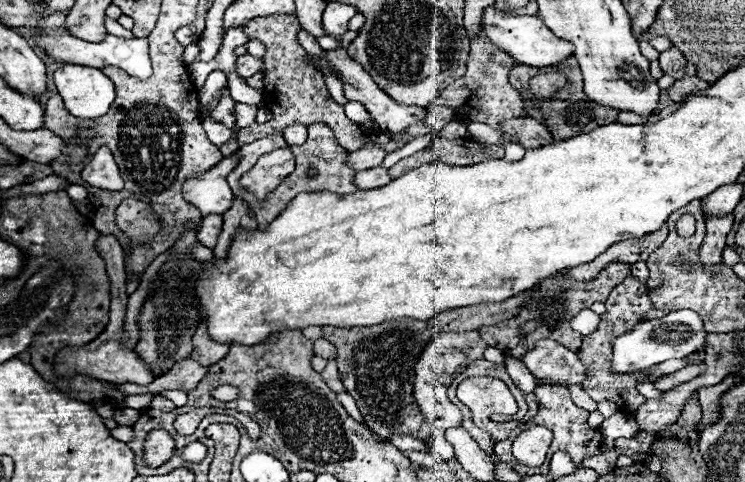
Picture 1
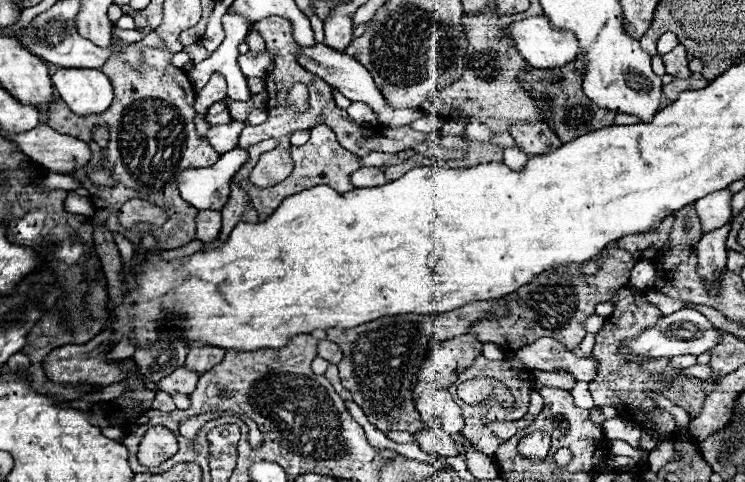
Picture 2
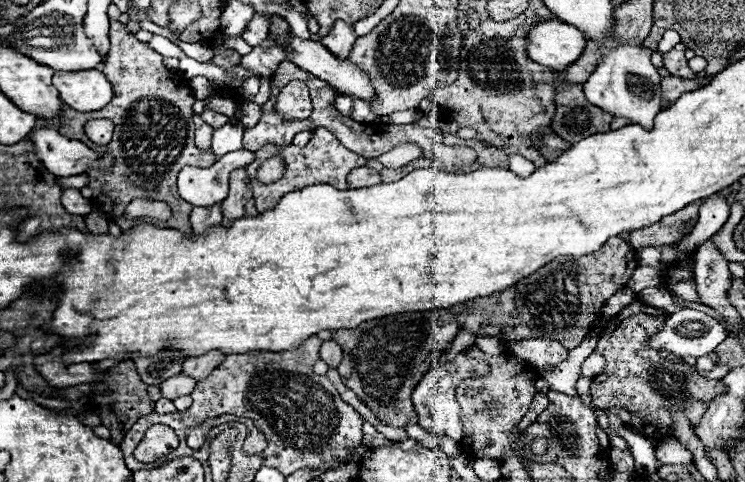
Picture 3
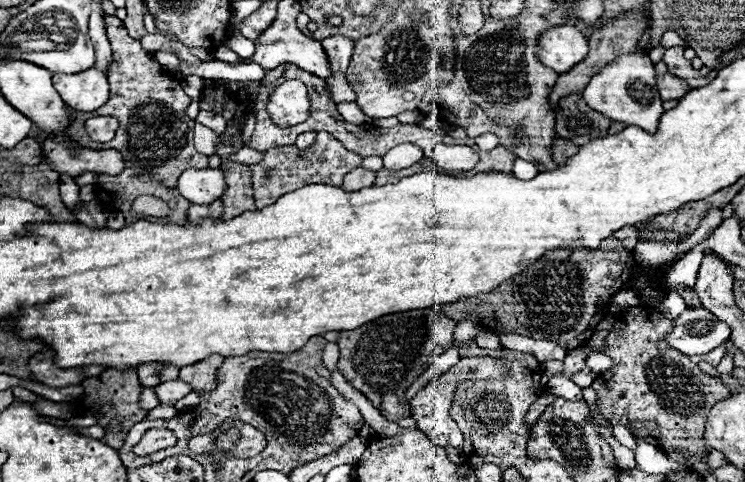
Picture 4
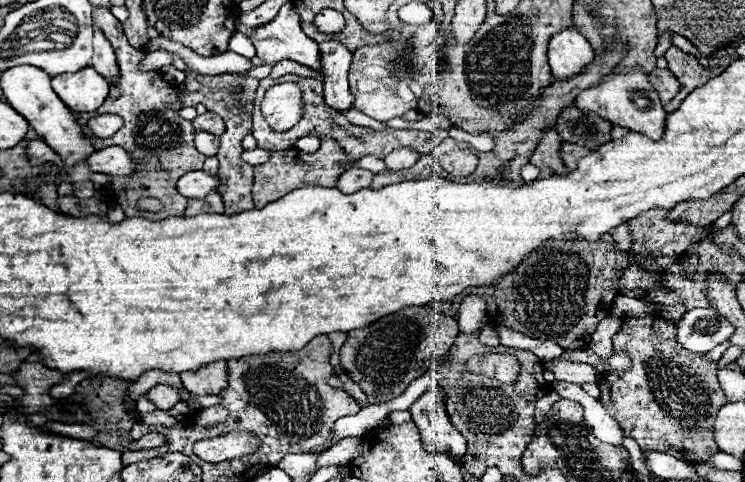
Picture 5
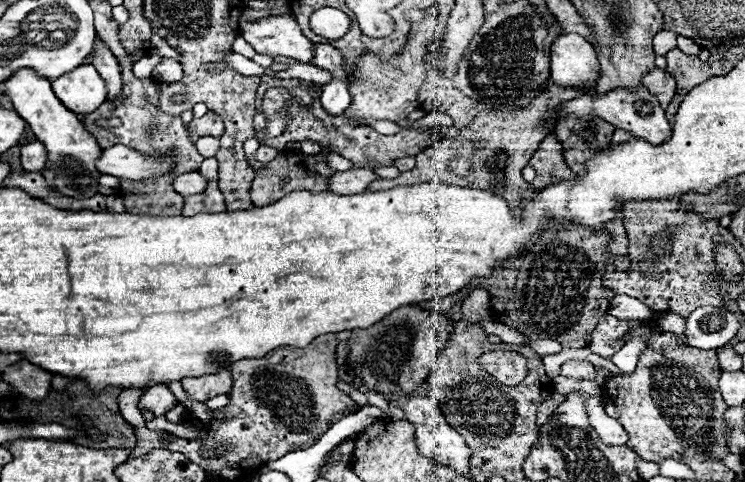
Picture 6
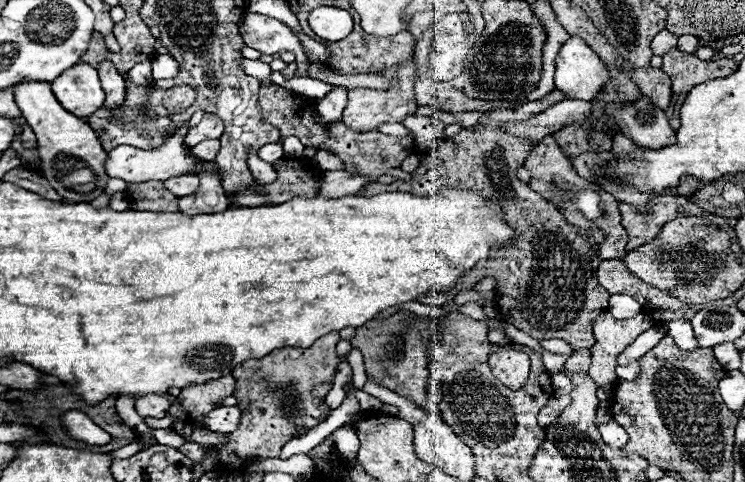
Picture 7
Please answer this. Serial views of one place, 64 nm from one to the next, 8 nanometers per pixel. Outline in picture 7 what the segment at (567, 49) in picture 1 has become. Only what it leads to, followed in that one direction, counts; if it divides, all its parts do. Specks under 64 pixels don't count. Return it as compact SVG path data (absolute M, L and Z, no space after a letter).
M572 36L560 48L558 58L556 58L556 76L554 76L554 82L556 82L556 88L562 88L562 92L568 94L568 98L572 98L572 100L594 100L596 94L602 92L602 88L604 88L604 84L608 80L610 80L610 74L608 74L606 64L580 38Z

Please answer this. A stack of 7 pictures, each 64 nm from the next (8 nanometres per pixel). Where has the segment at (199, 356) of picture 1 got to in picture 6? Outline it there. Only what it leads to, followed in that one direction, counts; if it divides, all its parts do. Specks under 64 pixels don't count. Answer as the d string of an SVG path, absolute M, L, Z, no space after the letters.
M222 368L218 374L206 374L200 378L184 378L182 380L186 396L196 402L206 402L220 394L230 394L232 388L232 374L228 368Z

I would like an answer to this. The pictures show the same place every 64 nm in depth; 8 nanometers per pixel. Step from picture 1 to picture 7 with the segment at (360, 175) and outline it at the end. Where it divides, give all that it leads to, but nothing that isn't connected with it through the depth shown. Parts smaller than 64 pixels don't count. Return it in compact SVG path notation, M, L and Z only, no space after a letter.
M328 170L320 176L320 194L322 196L348 196L360 192L368 182L366 176L350 174L346 170Z

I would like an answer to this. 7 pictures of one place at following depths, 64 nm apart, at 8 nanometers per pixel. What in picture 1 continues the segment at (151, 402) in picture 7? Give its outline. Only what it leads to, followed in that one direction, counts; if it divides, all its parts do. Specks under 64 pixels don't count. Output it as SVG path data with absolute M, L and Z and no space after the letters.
M186 358L174 364L174 368L170 372L166 372L164 376L156 378L152 384L145 386L133 383L120 384L120 390L128 393L129 395L164 392L164 390L184 390L190 392L196 388L196 384L204 378L208 368L200 366L198 362Z

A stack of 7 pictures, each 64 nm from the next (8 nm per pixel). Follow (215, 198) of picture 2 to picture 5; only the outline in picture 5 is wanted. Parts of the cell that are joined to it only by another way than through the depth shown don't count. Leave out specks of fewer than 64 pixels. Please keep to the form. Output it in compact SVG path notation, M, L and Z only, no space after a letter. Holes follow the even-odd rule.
M256 148L256 150L246 150L242 154L244 160L248 160L252 166L258 166L258 164L264 164L266 160L270 160L270 150L264 150L264 148ZM192 170L178 180L176 188L186 198L204 198L210 190L218 188L218 176L210 176L202 170Z

